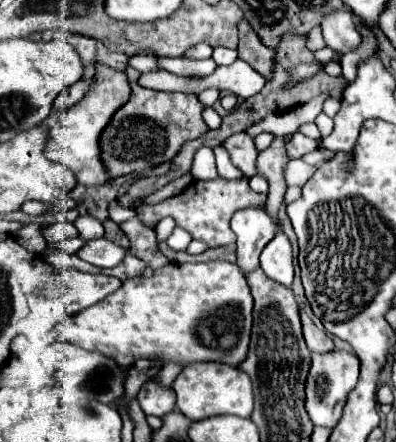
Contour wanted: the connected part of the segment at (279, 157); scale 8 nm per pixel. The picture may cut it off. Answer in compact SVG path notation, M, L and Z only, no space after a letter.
M276 137L274 143L258 155L258 173L268 179L270 191L268 191L268 211L276 219L276 211L284 199L286 193L286 181L284 181L284 169L288 165L288 155L282 147L282 137Z

